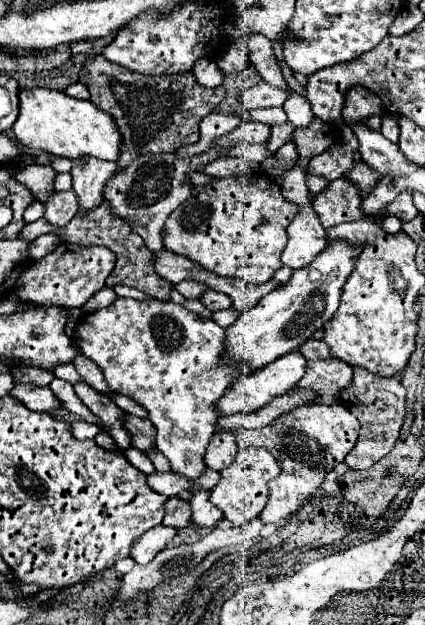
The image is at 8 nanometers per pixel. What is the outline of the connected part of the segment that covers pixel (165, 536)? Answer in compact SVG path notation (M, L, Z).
M158 525L143 533L143 537L139 537L139 541L135 545L131 545L131 559L139 565L147 565L149 561L153 561L153 557L165 549L169 545L169 541L175 537L175 531L172 527L163 527Z

